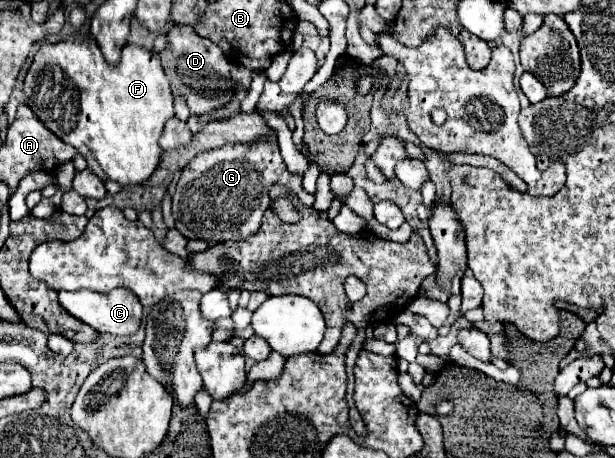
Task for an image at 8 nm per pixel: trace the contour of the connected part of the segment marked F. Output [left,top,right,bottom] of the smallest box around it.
[24,34,174,186]

